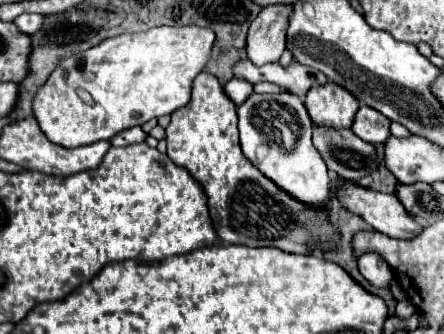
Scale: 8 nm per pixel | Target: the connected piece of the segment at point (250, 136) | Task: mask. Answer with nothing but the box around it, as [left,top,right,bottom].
[237,93,331,205]

